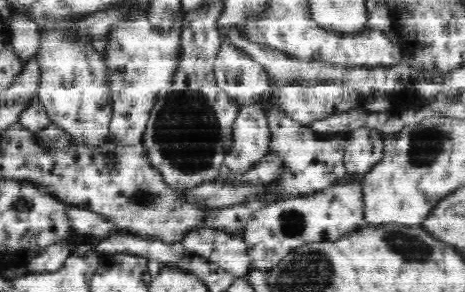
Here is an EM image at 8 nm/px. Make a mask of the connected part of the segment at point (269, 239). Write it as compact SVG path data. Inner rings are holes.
M354 178L334 184L316 194L284 199L254 210L243 225L243 240L252 258L252 268L269 270L284 260L293 249L311 242L336 241L358 229L363 221L361 180Z

